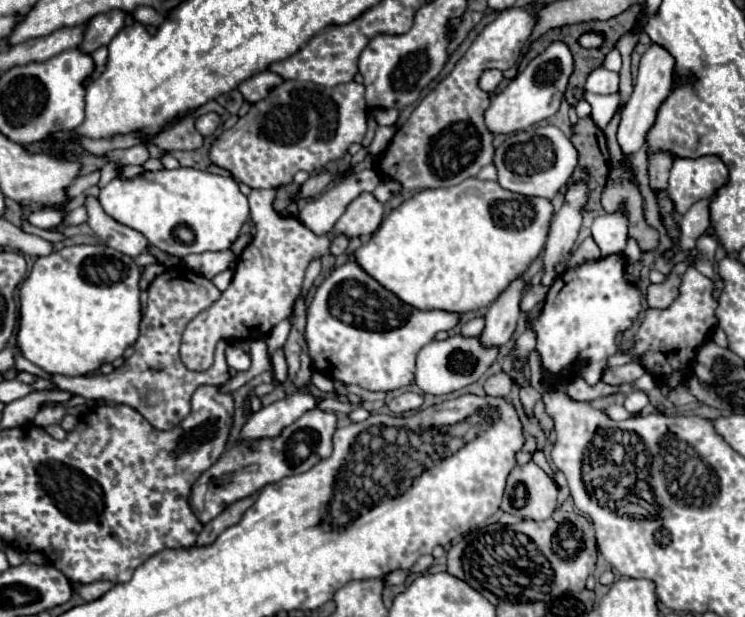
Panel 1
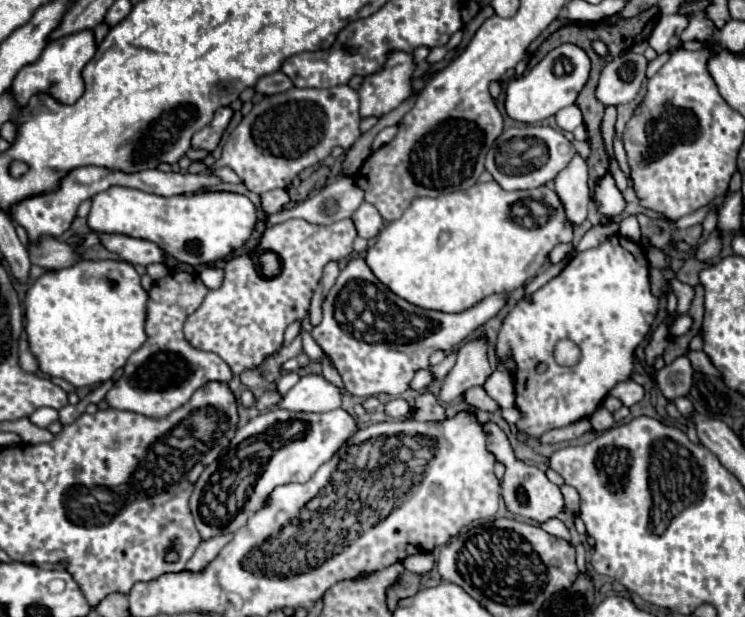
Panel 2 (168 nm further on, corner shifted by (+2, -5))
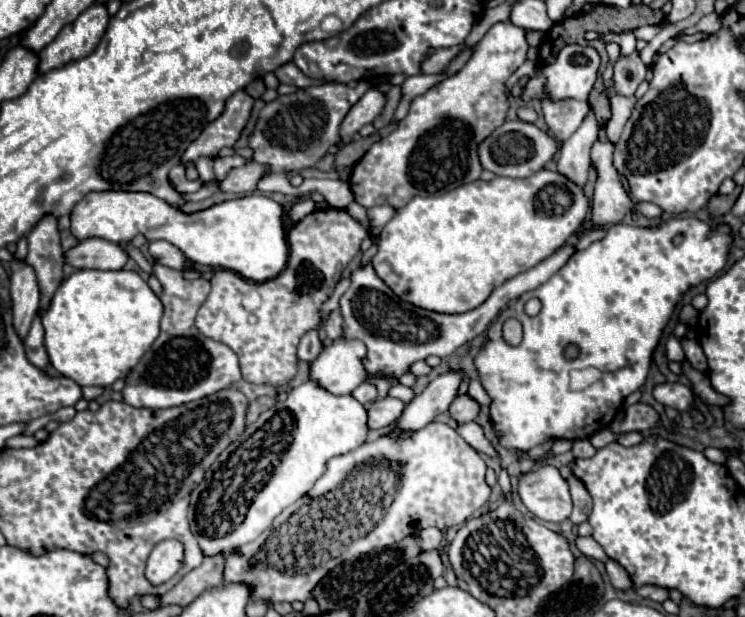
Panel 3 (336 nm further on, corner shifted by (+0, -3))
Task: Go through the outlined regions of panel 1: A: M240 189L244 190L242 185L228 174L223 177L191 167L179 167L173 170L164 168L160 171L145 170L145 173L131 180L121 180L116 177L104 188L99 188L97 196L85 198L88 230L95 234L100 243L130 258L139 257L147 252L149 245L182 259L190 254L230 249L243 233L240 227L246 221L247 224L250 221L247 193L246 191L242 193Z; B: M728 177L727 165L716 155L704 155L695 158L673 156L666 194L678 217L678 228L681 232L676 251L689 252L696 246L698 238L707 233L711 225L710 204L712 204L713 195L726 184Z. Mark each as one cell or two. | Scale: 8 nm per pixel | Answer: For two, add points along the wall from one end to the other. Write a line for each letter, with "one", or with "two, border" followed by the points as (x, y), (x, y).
A: two, border (97, 196), (97, 201), (105, 212), (119, 222), (137, 230), (149, 244)
B: two, border (711, 198), (698, 200), (678, 217)

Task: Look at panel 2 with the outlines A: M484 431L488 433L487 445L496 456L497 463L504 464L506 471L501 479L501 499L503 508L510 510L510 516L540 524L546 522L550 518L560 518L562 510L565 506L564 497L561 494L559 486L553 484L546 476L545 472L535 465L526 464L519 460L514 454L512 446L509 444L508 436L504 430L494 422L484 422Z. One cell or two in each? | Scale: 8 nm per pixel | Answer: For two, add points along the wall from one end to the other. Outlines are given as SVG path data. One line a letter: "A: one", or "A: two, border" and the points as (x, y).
A: one

